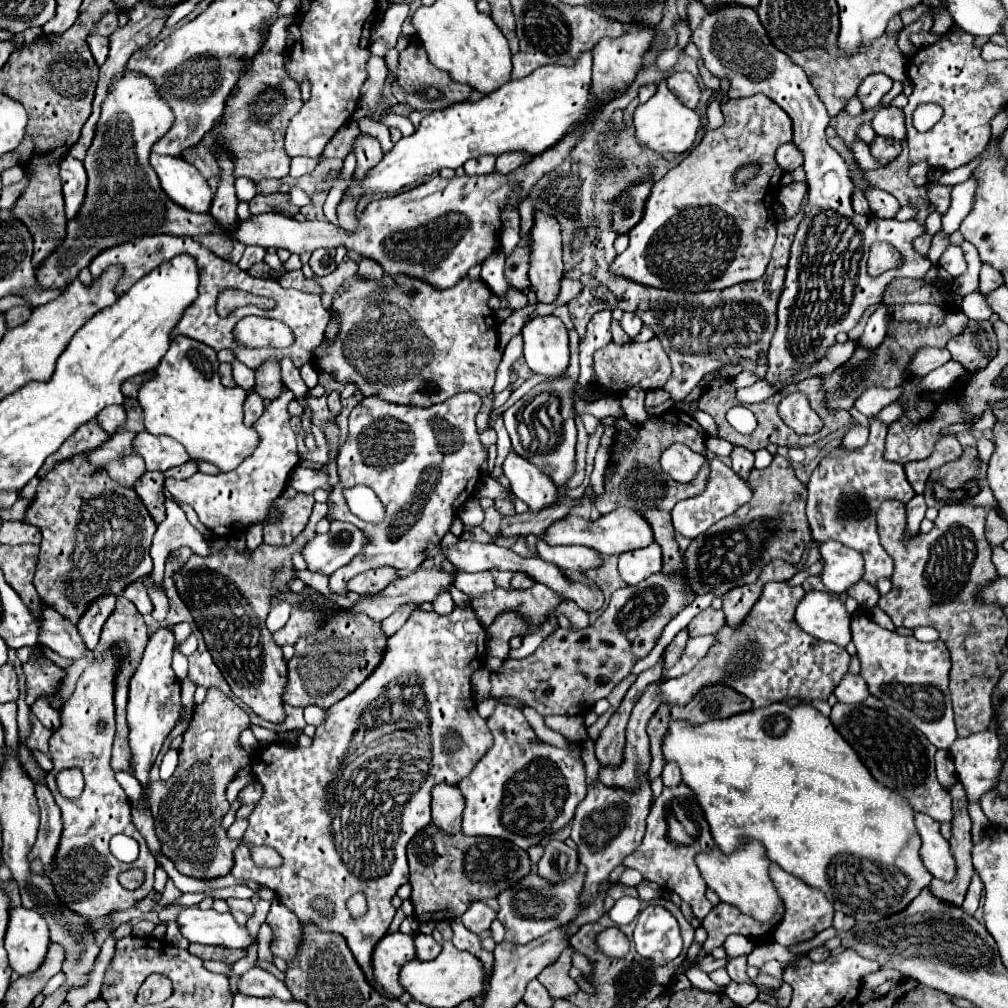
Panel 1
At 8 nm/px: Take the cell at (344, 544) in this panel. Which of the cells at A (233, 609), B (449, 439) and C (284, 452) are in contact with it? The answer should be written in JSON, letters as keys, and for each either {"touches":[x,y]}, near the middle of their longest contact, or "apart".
{"A":{"touches":[307,542]},"B":{"touches":[363,533]},"C":"apart"}

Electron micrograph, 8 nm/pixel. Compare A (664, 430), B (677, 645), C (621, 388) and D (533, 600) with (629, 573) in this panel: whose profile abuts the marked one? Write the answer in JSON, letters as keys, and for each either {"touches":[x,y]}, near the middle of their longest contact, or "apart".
{"A":{"touches":[661,553]},"B":"apart","C":"apart","D":"apart"}

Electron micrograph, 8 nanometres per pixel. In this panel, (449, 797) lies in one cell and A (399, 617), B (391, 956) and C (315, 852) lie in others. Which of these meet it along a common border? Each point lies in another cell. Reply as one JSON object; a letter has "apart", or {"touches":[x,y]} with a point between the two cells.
{"A":"apart","B":"apart","C":{"touches":[430,796]}}

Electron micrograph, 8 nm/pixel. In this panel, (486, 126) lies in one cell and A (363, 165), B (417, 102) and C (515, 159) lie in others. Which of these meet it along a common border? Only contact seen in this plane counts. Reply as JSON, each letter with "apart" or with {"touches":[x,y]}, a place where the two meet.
{"A":{"touches":[370,169]},"B":{"touches":[450,105]},"C":{"touches":[515,150]}}

